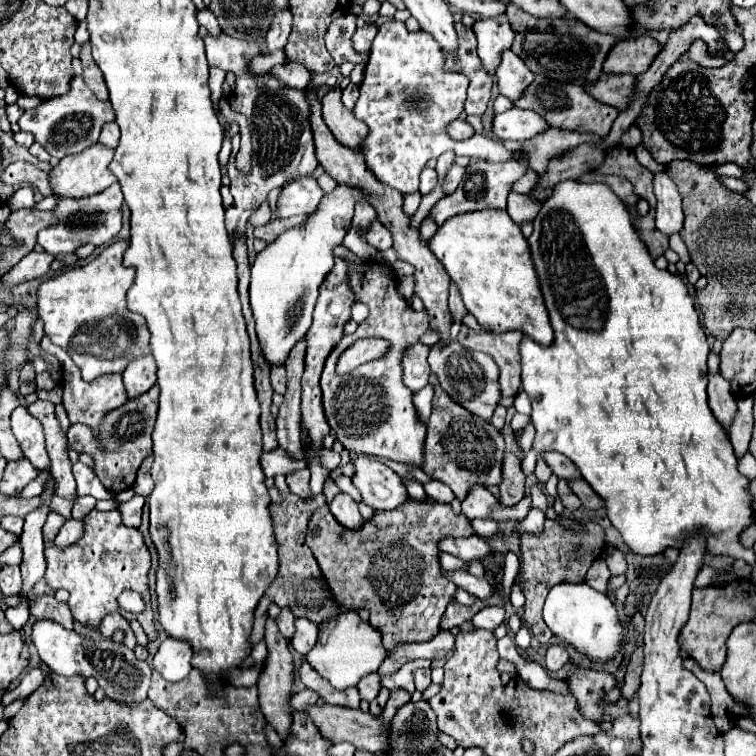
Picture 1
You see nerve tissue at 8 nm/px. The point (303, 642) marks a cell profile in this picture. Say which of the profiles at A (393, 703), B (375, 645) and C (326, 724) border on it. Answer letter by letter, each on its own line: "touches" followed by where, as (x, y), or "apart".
A: apart
B: touches (315, 641)
C: apart

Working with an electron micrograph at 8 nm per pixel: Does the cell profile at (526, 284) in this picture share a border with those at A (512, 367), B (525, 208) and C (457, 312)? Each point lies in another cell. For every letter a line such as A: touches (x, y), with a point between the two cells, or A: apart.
A: touches (507, 330)
B: touches (512, 218)
C: touches (460, 296)

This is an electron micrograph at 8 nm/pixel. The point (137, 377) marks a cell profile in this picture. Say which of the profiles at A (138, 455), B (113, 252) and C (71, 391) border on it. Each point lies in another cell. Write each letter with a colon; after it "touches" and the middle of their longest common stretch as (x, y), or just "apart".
A: touches (143, 393)
B: touches (134, 360)
C: touches (124, 386)

